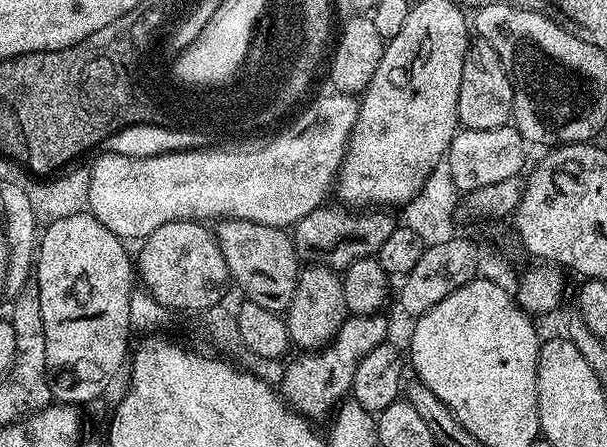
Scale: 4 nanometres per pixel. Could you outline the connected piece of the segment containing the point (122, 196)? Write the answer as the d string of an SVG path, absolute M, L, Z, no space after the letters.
M331 94L314 100L281 135L274 136L269 143L264 143L261 147L254 148L253 151L212 151L213 149L203 149L178 151L175 154L165 156L158 155L156 156L156 163L152 163L152 167L156 167L156 179L148 179L148 175L144 175L144 179L140 179L140 175L136 175L136 179L128 179L128 175L132 175L132 171L136 171L136 163L108 163L108 154L101 154L96 159L96 168L91 168L90 180L86 185L89 191L88 207L91 214L95 215L98 221L102 221L106 225L106 229L110 229L125 241L131 241L131 239L143 241L147 239L150 233L154 233L154 229L158 229L161 223L169 223L179 219L191 219L193 221L245 219L246 221L258 221L262 225L270 225L271 227L291 228L298 221L302 221L302 217L306 217L306 213L314 213L314 209L325 206L327 199L324 198L327 197L328 190L334 187L337 182L340 167L344 164L344 156L348 154L348 140L352 138L352 130L356 125L360 104L351 94Z

